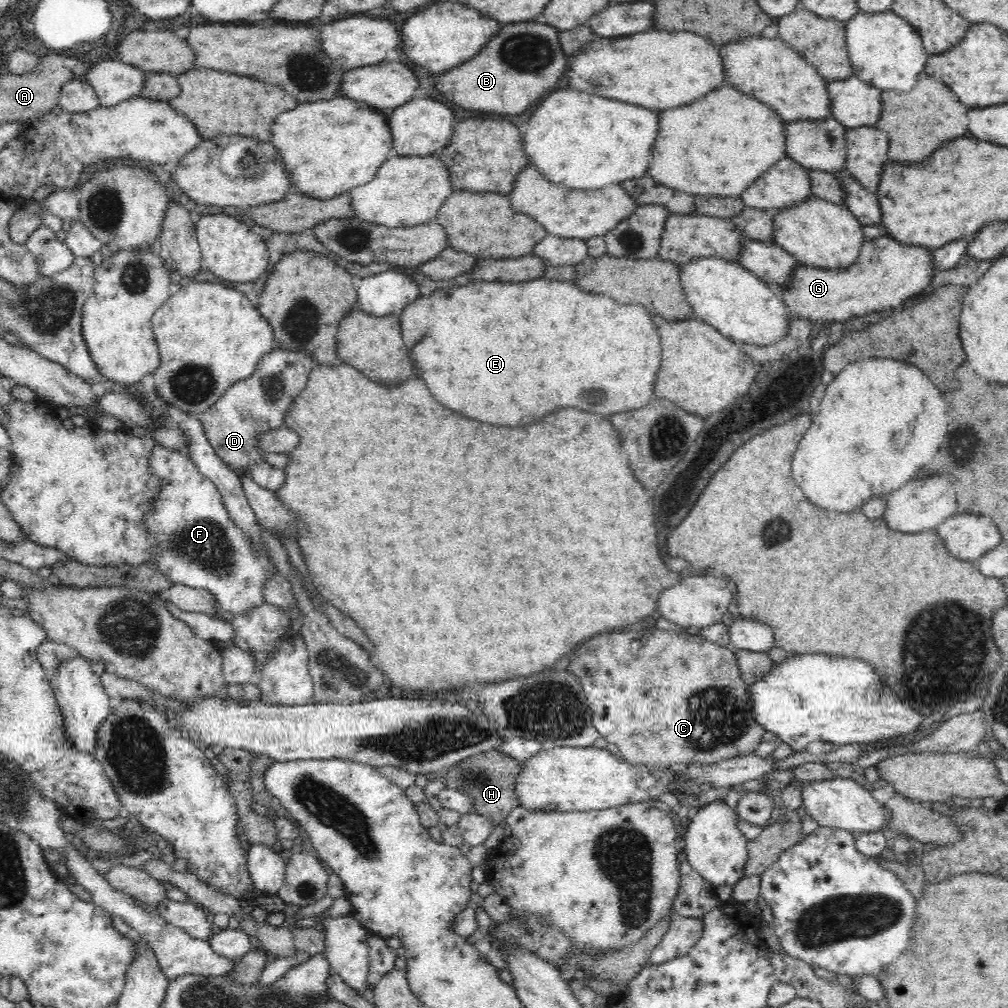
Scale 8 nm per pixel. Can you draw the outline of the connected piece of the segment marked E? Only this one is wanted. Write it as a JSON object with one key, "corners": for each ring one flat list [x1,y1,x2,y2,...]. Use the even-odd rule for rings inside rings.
{"corners":[[538,278,530,282,468,282,448,290,435,290,424,298,419,296,405,308,400,320,401,335,410,348,434,326,438,328,438,336,458,342,458,362,444,364,444,374,420,374,420,378,440,404,466,418,500,426,528,426,564,406,576,406,580,410,604,408,604,402,614,396,620,400,628,396,630,406,624,408,636,410,638,406,646,406,654,394,654,382,662,364,662,346,658,330,641,304,622,306,606,295,586,294,573,282],[492,284,500,284,500,296,490,296],[588,390,604,390,610,396,592,396,590,406,590,396,580,396]]}

